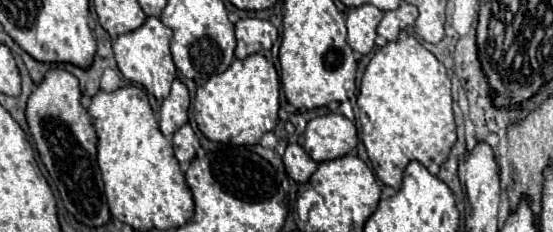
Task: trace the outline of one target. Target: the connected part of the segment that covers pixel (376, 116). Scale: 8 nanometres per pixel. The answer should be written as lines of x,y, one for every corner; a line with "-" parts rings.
402,31
396,41
386,43
382,49
374,53
364,71
356,103
362,113
360,115
362,143
366,145
374,173
384,185
398,189
402,185
402,171
410,161
420,161
422,165
430,165
434,161
442,165
448,159
450,147
456,141
450,79
446,75
444,65
408,31

